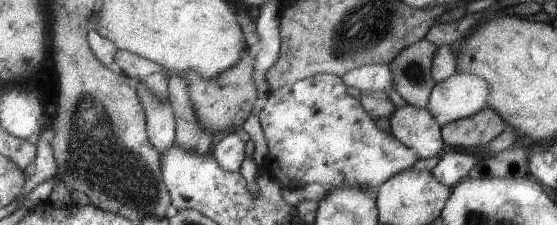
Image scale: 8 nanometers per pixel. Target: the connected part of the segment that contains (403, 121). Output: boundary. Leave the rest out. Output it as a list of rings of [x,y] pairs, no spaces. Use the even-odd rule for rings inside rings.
[[[409,103],[397,106],[389,121],[391,134],[400,139],[401,144],[415,150],[419,159],[441,156],[445,152],[440,126],[426,106],[417,108]]]

